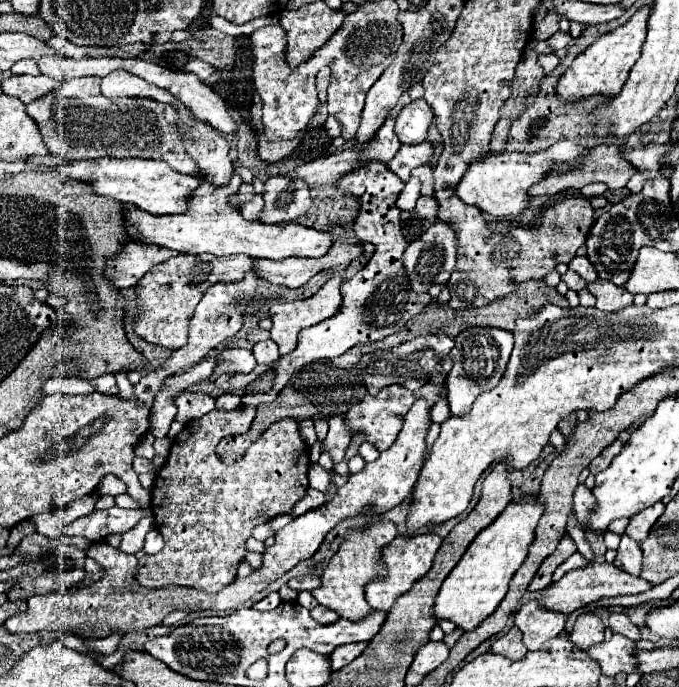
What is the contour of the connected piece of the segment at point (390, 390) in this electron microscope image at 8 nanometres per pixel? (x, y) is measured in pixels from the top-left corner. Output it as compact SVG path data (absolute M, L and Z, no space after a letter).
M393 384L393 386L381 388L379 394L375 394L375 396L365 394L365 398L361 402L353 404L353 408L345 414L345 424L351 430L351 434L361 432L367 442L375 444L377 450L387 450L395 442L395 438L397 438L397 434L399 434L399 430L403 426L403 418L405 418L407 410L413 406L413 402L417 398L425 398L429 402L429 406L433 406L437 402L437 398L439 398L439 386L425 384L419 390L407 390L407 388L399 386L399 384Z

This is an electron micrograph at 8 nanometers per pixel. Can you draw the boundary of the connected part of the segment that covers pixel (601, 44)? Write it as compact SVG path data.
M641 6L633 14L633 18L629 18L623 26L599 36L585 52L581 52L571 62L571 66L565 70L565 74L559 78L557 96L563 102L577 102L577 100L591 96L595 92L599 92L603 96L617 94L617 90L621 90L621 86L625 84L625 78L629 76L631 66L639 60L639 54L641 54L641 48L643 48L643 42L645 42L649 12L651 12L649 6Z

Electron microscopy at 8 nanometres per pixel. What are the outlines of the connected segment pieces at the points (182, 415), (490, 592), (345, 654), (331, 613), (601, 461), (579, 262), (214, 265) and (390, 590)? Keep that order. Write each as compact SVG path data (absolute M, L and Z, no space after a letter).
M181 392L175 396L175 404L179 410L179 422L187 424L189 420L201 418L211 412L215 400L203 392Z
M525 496L521 500L511 500L507 508L491 522L485 530L481 530L475 540L469 544L463 558L445 578L437 600L435 600L435 616L437 620L451 620L465 630L473 630L479 626L499 602L507 594L509 580L521 566L527 556L527 548L533 542L535 526L543 514L543 504L537 496Z
M355 642L355 644L341 644L341 646L337 646L337 650L333 650L329 654L331 668L333 670L341 670L349 662L353 662L353 658L357 658L357 654L361 654L361 650L365 650L365 646L367 646L367 642Z
M315 606L311 610L311 616L319 622L319 624L331 624L331 622L337 622L339 620L339 614L335 610L329 610L327 606Z
M613 440L591 464L589 464L589 470L591 470L591 474L597 474L597 472L603 472L605 468L609 468L609 464L611 464L611 460L619 454L619 450L621 450L621 446L623 446L623 442L621 440Z
M575 256L575 258L571 260L569 268L575 270L579 276L583 276L585 282L593 282L593 280L597 280L597 270L591 266L591 262L589 262L587 256Z
M179 254L177 258L153 266L153 270L149 270L137 284L139 316L135 320L135 332L147 342L161 344L171 350L181 348L187 338L189 318L193 316L193 310L197 302L203 298L205 290L217 282L221 284L241 282L245 274L251 270L251 262L253 260L247 256L217 258L209 254L201 254L201 256Z
M417 534L413 538L397 536L391 544L387 544L381 550L381 564L385 566L387 574L367 582L367 586L365 586L365 600L369 602L369 606L375 610L389 610L397 596L405 594L413 586L415 580L419 580L421 576L425 576L425 572L429 572L435 552L439 550L441 542L443 540L437 534Z

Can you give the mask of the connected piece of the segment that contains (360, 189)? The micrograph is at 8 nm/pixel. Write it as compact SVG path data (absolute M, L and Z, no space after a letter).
M371 160L365 166L359 166L343 174L337 180L337 190L349 192L357 198L361 208L359 208L359 216L353 222L353 230L357 238L375 244L375 254L361 272L357 272L351 280L341 284L343 304L339 312L311 328L301 330L297 348L291 354L281 356L271 366L271 370L275 372L273 388L263 394L243 394L243 402L241 402L243 406L259 406L265 402L273 402L277 394L283 390L283 386L291 380L291 376L299 372L305 364L323 358L337 358L349 348L353 348L355 344L383 340L385 336L399 332L409 318L419 314L431 302L431 296L427 292L417 294L411 288L409 276L403 266L403 252L407 250L409 242L401 234L401 216L399 216L401 210L395 206L395 200L403 190L403 186L405 184L401 182L401 178L397 178L397 174L393 174L387 168L387 164L379 160Z

